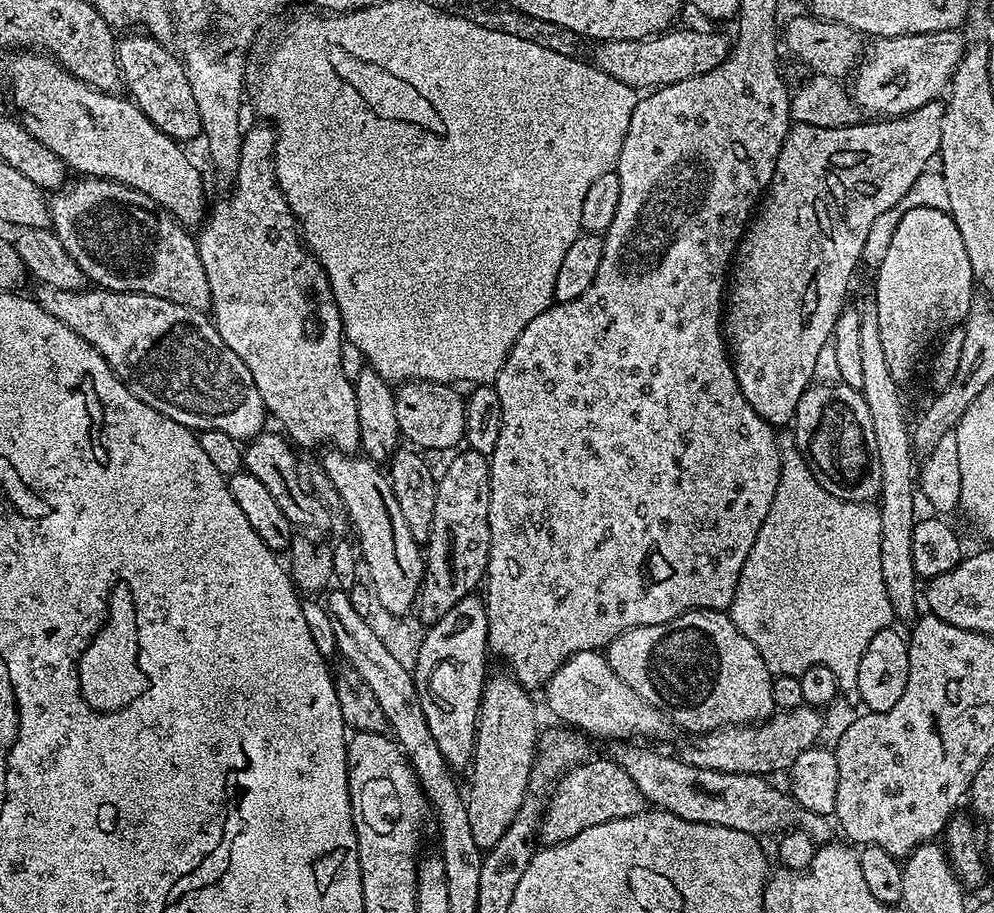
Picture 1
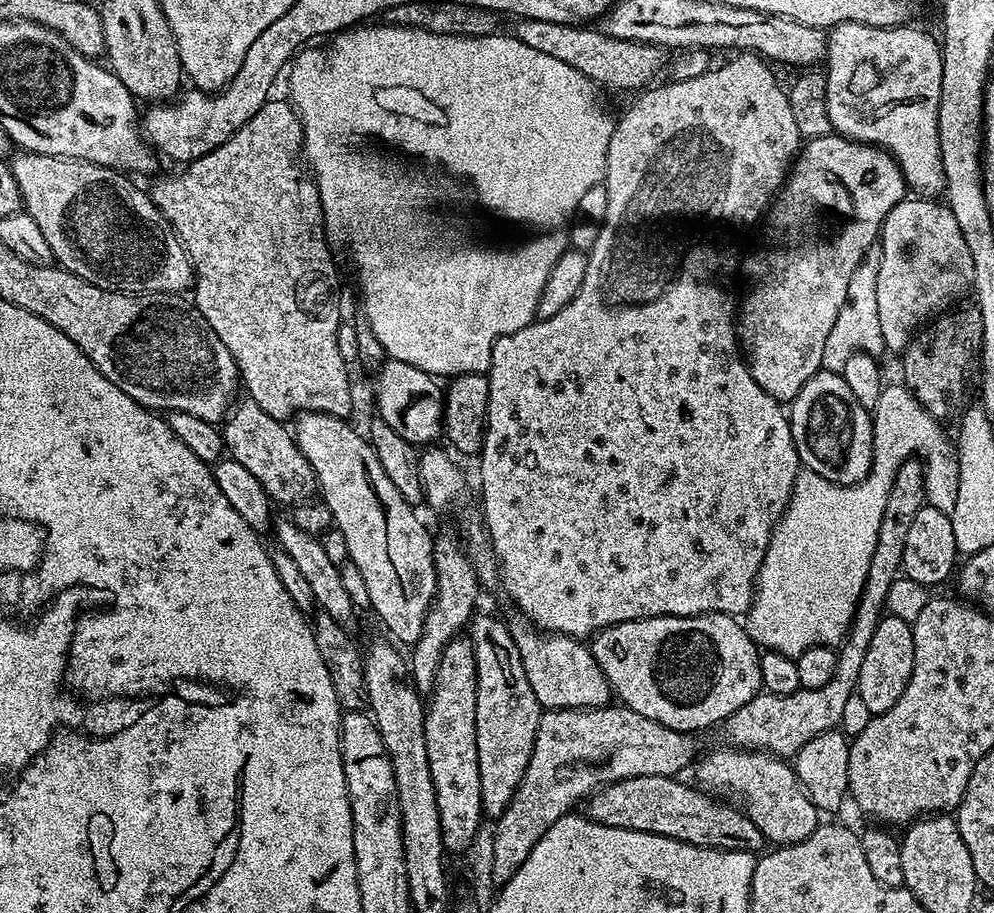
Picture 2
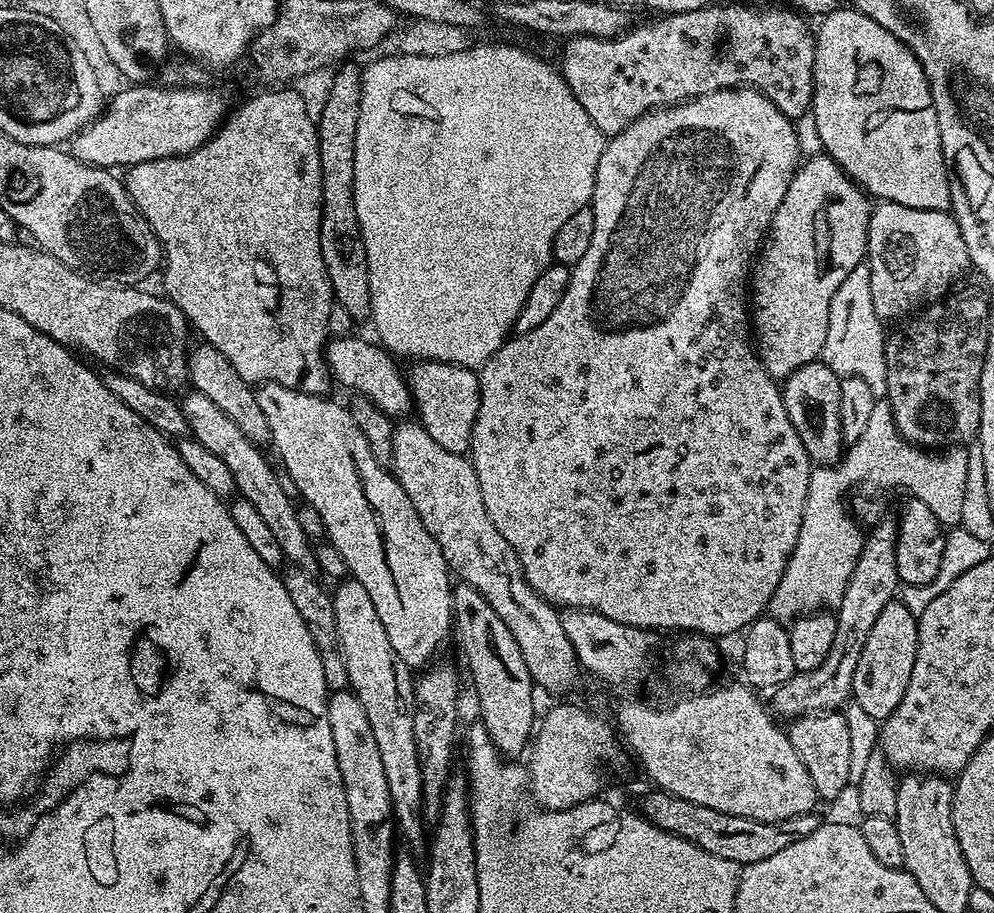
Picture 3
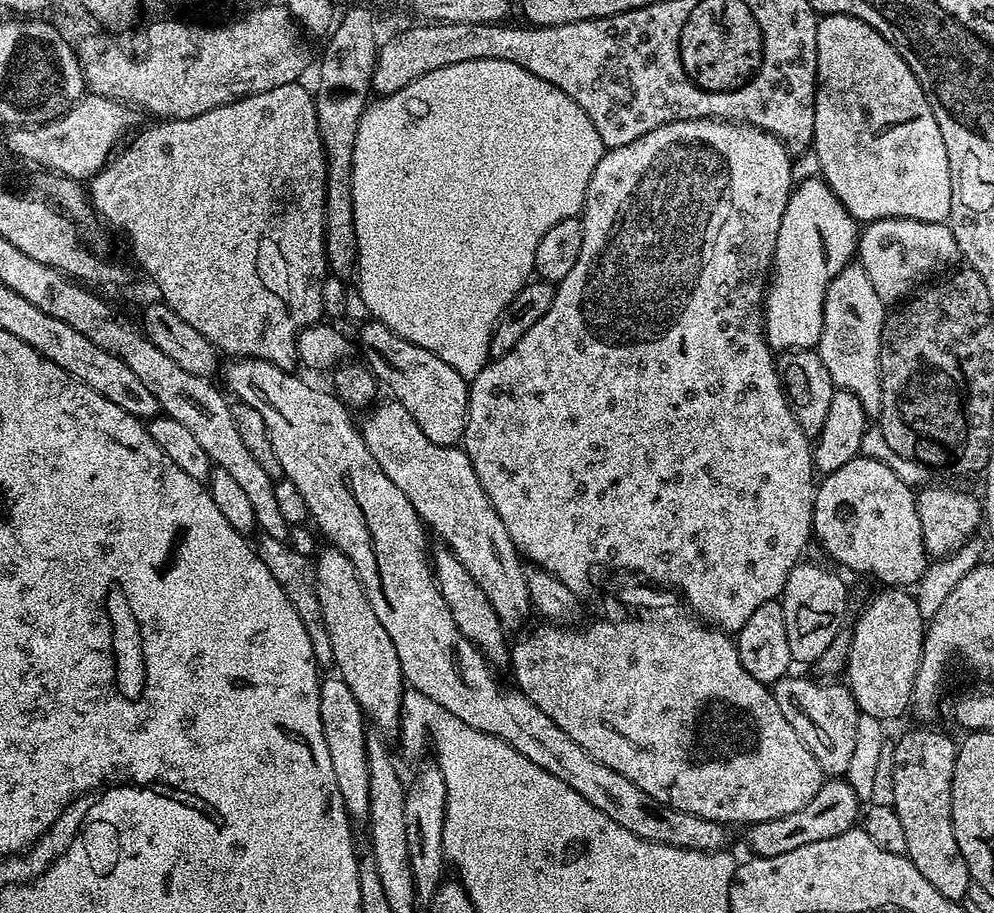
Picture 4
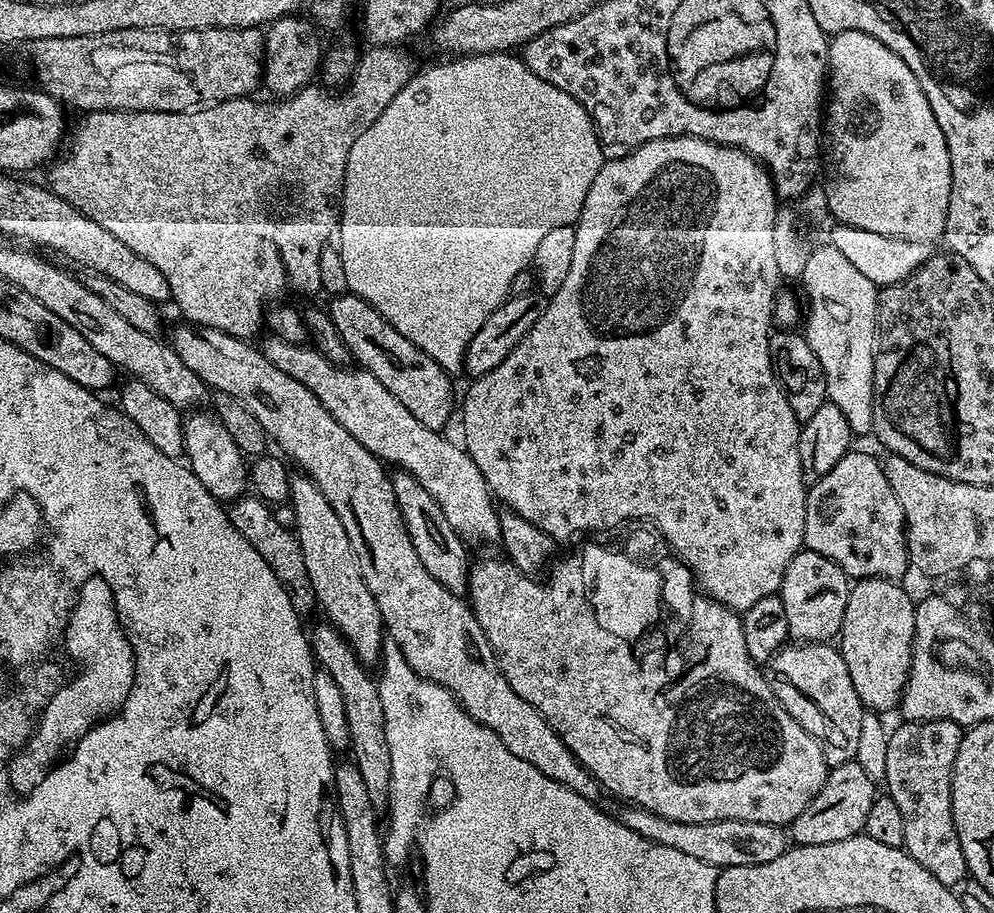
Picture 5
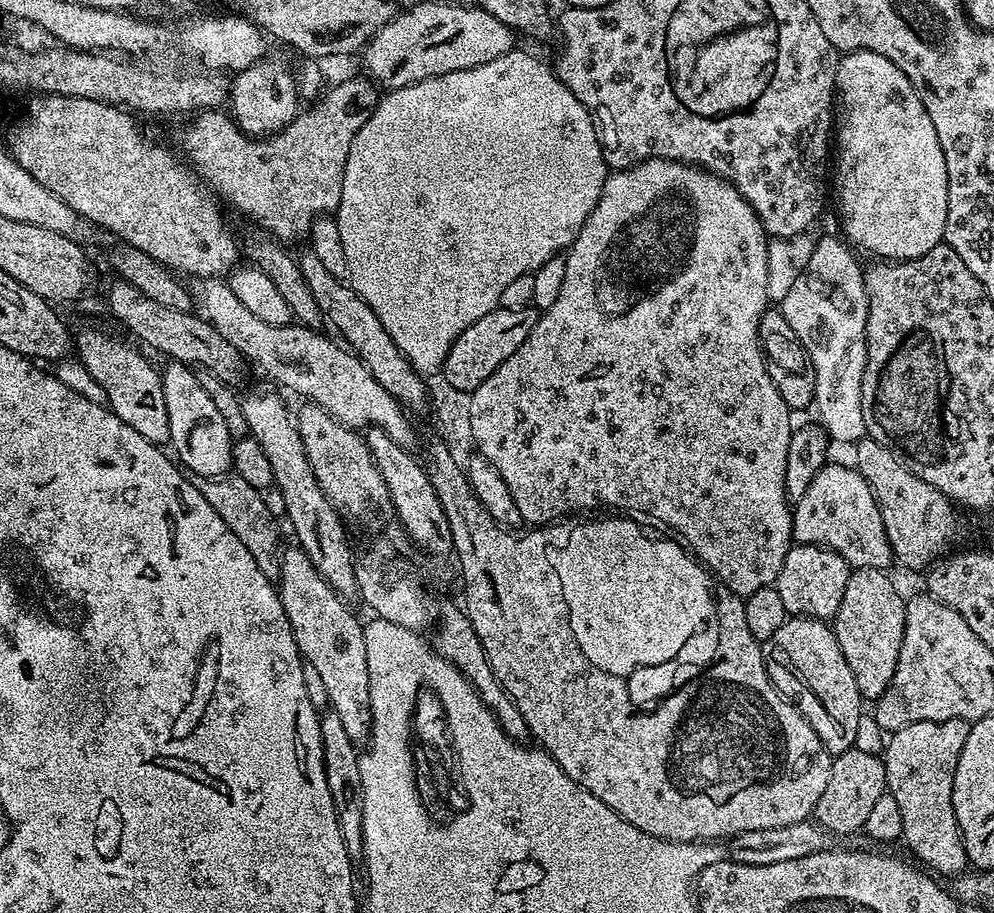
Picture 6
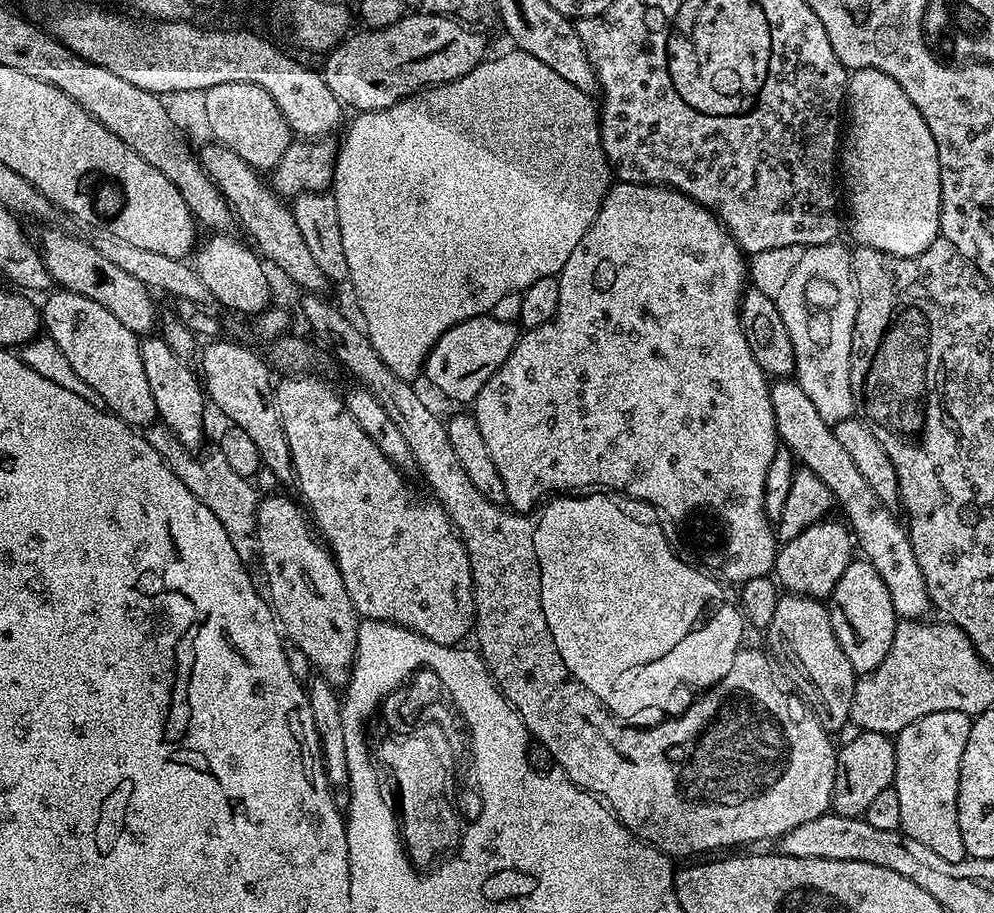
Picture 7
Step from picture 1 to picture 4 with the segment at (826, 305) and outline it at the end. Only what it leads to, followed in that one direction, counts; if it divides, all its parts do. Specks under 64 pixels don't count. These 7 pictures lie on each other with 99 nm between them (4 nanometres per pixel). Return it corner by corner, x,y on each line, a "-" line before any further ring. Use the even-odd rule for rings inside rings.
813,178
809,180
799,181
793,187
790,198
786,202
786,214
782,214
782,226
778,226
778,242
776,243
776,252
772,255
772,270
766,295
764,298
764,334
768,338
768,347
781,352
795,352
798,348
815,349
820,343
820,335
822,334
822,322
824,321
824,299
826,298
826,290
830,286
830,282
847,264
853,263
854,257
858,252
858,221
851,216
846,210
846,206
842,206
842,202
838,202
838,198
830,190
830,186
823,178

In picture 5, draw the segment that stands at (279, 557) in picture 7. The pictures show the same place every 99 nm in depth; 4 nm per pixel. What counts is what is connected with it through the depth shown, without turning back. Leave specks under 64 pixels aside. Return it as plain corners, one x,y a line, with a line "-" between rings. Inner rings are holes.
320,622
316,629
311,629
310,643
312,646
312,655
319,667
330,678
334,678
335,685
338,686
339,693
342,694
342,702
346,706
346,730
350,730
348,739
348,748
352,756
351,763
358,766
359,772
366,785
366,790
370,793
370,802
374,802
377,810
387,809
388,791
390,790
390,745
386,742
386,718
382,718
382,698
378,694
378,683
372,676
369,669
363,662
356,657
354,650
346,642
346,638
327,622

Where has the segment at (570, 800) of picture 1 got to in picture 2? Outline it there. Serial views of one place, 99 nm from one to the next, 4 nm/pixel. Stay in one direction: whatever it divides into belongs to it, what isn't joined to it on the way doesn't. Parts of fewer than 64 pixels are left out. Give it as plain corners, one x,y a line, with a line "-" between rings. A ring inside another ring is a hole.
635,776
615,780
613,784
597,788
588,797
586,815
595,824
658,834
699,848
753,854
761,851
760,844
765,843
764,835
760,833
758,826
754,826
747,814
739,807
731,808
728,804
719,804
718,801
711,800
707,791
699,787
691,788
682,781
683,779
670,776

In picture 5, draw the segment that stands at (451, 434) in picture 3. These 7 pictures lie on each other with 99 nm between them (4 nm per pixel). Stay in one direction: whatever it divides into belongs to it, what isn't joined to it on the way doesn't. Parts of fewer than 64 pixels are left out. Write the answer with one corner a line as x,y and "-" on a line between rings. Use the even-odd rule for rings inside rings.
333,295
330,302
332,305
327,305
326,311
341,332
342,341
349,348
353,361
374,374
374,378
378,378
378,382
382,382
382,386
386,386
386,390
390,390
390,394
394,394
394,398
398,398
398,402
402,402
402,406
406,406
422,426
430,426
430,430
443,433
452,416
452,407
458,404
458,396
452,393
453,377
442,370
430,354
418,350
410,338
402,338
392,323
382,318
382,314
378,314
378,310
374,310
374,306
367,304
361,296

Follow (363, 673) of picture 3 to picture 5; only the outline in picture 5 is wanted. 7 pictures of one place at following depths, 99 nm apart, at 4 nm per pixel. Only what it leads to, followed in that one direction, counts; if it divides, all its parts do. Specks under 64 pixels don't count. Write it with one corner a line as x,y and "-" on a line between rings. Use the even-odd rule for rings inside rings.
306,475
291,477
288,499
297,515
294,531
302,546
302,558
306,558
306,574
319,611
324,611
323,619
341,632
365,666
375,665
381,659
386,643
384,619
378,610
378,602
374,602
374,594
370,594
370,586
366,586
362,578
354,546
350,546
350,538
346,538
346,526
342,526
338,514
334,514
334,506
326,502
326,494
322,494

